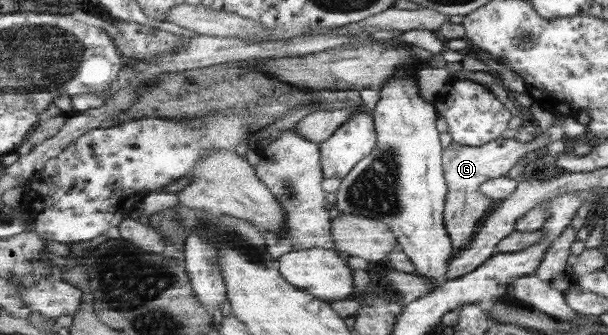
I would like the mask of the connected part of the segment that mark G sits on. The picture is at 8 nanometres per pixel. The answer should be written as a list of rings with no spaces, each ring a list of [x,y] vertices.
[[[555,115],[553,124],[544,133],[539,133],[534,140],[526,143],[517,142],[513,138],[501,138],[483,146],[463,146],[452,141],[444,149],[444,169],[449,187],[445,201],[444,223],[452,238],[455,252],[461,252],[472,244],[473,237],[478,231],[477,228],[480,228],[486,216],[498,203],[481,191],[482,186],[489,180],[507,177],[507,174],[515,168],[515,164],[524,162],[523,159],[527,152],[536,151],[551,142],[557,142],[557,140],[566,141],[563,120],[567,117],[567,115]]]

